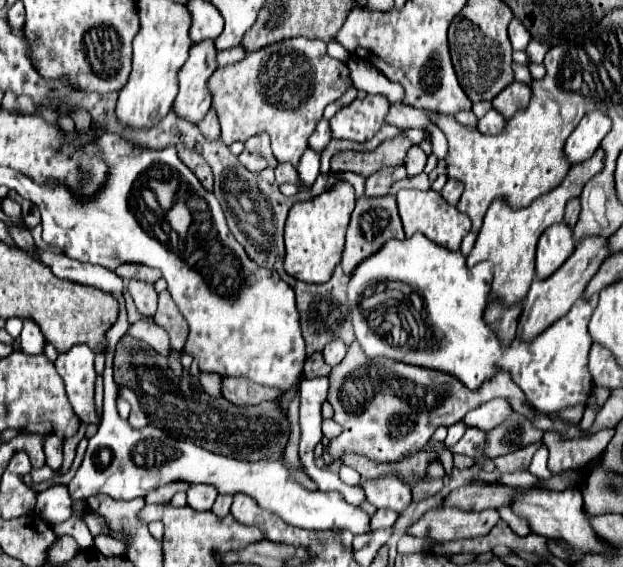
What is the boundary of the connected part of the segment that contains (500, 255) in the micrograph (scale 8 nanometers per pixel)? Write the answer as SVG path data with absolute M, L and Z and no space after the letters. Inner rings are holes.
M598 147L596 153L578 165L570 167L570 175L550 193L538 197L532 205L528 205L526 209L510 209L506 205L504 199L496 199L490 209L486 211L484 217L484 225L478 233L478 239L474 243L474 249L470 251L470 255L466 257L466 267L474 273L474 267L482 267L484 271L484 263L490 265L492 271L492 289L490 289L490 301L500 301L504 303L504 307L512 307L518 305L520 301L524 301L528 287L534 279L534 251L536 251L536 243L538 237L542 235L542 231L546 227L550 227L552 223L560 223L562 215L564 215L564 205L568 199L578 197L582 193L582 187L604 169L604 149ZM494 272L494 275L493 275Z

